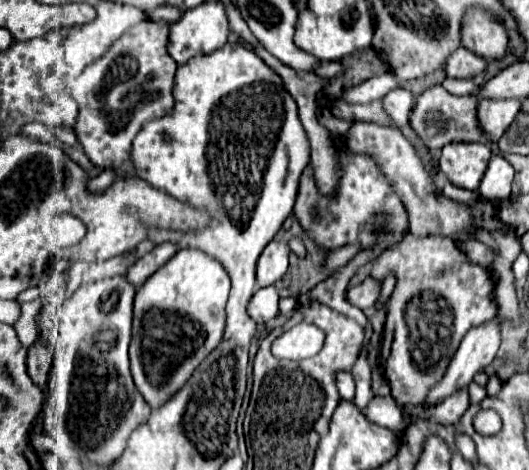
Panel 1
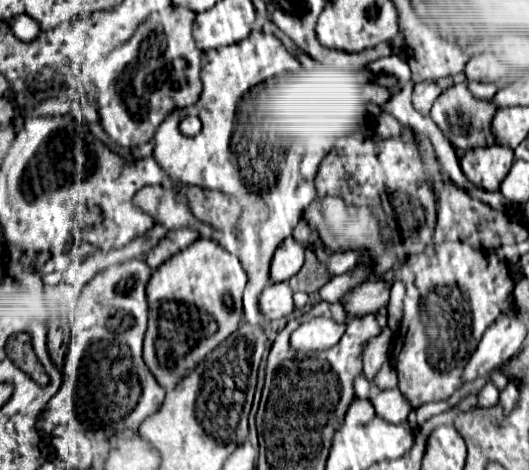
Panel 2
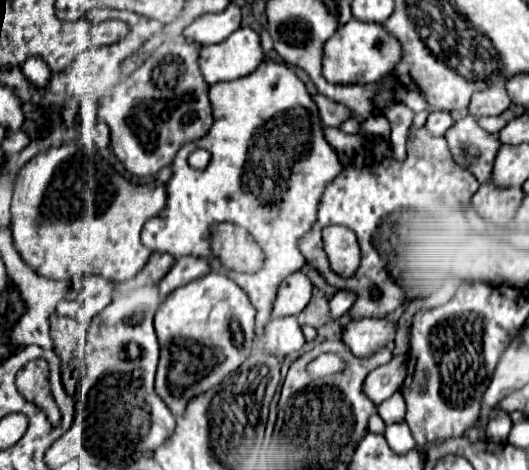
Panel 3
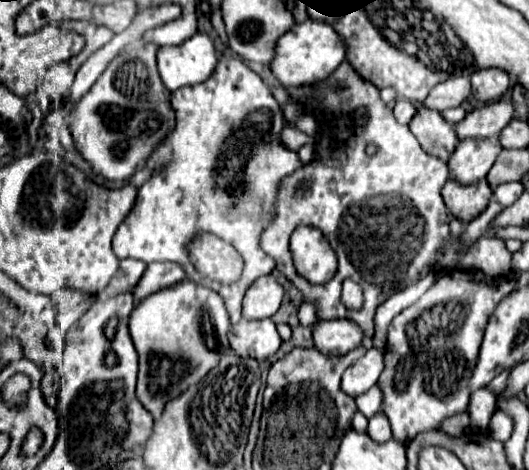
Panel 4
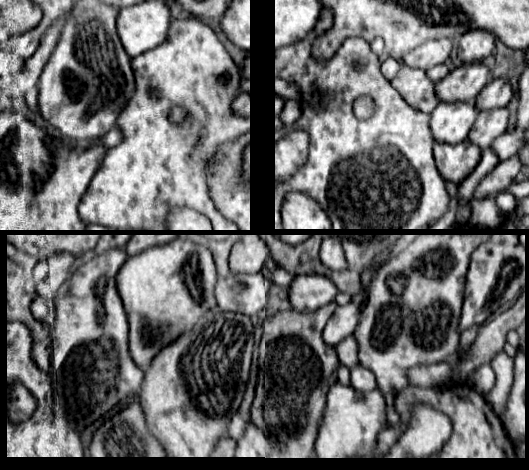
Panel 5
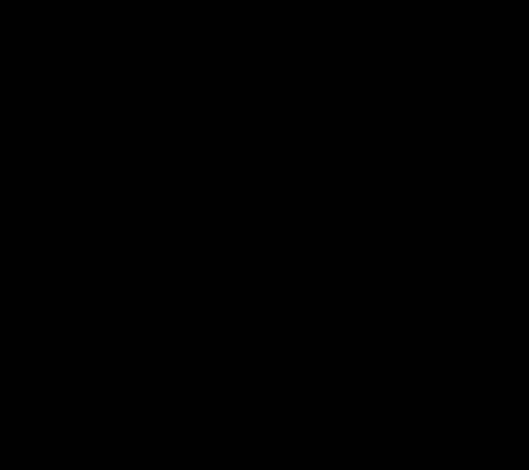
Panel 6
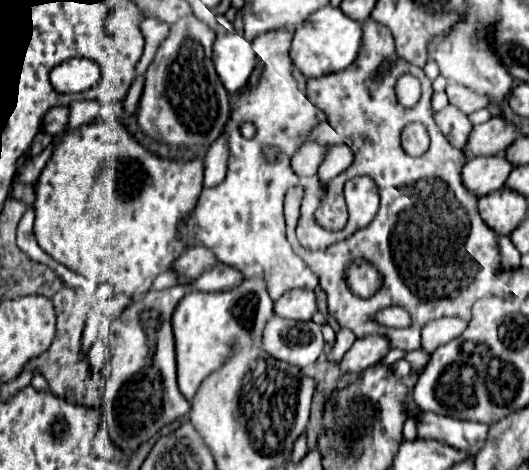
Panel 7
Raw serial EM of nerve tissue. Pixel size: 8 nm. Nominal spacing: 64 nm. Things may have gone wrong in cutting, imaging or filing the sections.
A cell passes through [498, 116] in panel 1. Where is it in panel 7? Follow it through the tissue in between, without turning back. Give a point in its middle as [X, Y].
[481, 177]

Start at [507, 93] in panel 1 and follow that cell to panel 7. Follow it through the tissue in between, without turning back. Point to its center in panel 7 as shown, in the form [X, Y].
[490, 140]

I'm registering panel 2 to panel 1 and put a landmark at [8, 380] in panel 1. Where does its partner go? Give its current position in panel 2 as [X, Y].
[22, 362]

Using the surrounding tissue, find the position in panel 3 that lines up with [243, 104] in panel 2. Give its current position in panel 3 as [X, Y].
[252, 137]

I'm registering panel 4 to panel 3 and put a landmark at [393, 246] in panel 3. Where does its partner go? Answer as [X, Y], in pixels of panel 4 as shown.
[364, 241]

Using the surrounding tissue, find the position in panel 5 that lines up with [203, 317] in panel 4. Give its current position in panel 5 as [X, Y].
[192, 274]

